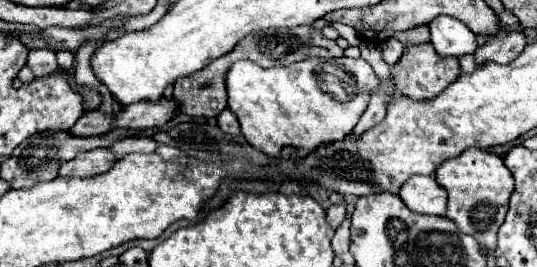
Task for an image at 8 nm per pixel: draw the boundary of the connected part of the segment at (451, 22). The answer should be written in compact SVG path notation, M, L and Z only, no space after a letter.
M439 16L428 26L431 28L431 44L439 56L461 58L475 52L475 34L463 22L451 16Z

